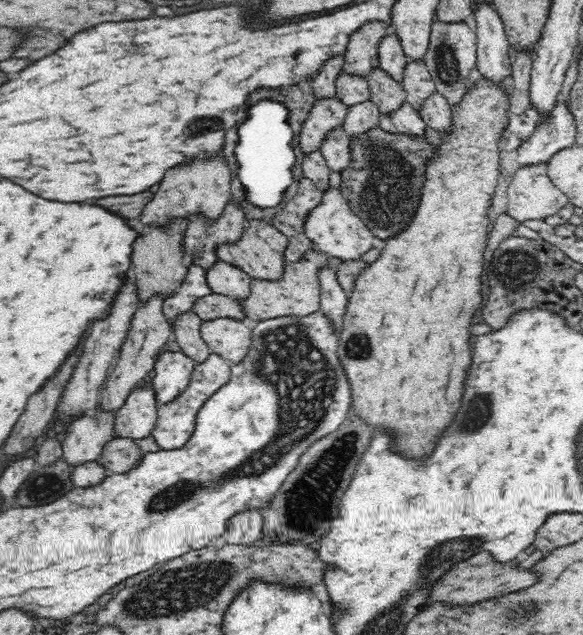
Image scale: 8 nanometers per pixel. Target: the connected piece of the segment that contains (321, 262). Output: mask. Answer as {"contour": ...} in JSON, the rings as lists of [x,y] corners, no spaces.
{"contour":[[[323,251],[308,253],[302,261],[287,262],[283,278],[279,282],[252,280],[251,294],[247,300],[241,301],[250,324],[281,317],[309,317],[315,312],[320,312],[321,281],[319,273],[329,266],[335,269],[331,255]]]}

